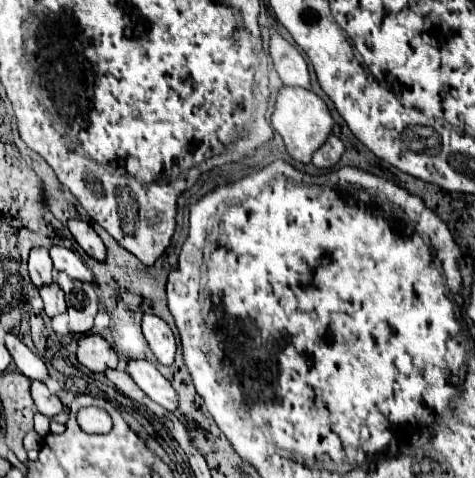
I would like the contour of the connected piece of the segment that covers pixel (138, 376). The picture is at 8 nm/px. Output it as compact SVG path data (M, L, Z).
M129 359L125 365L125 371L131 375L131 379L137 383L137 387L147 393L153 401L163 405L167 411L177 409L177 395L171 387L171 383L155 369L153 363L145 359Z

